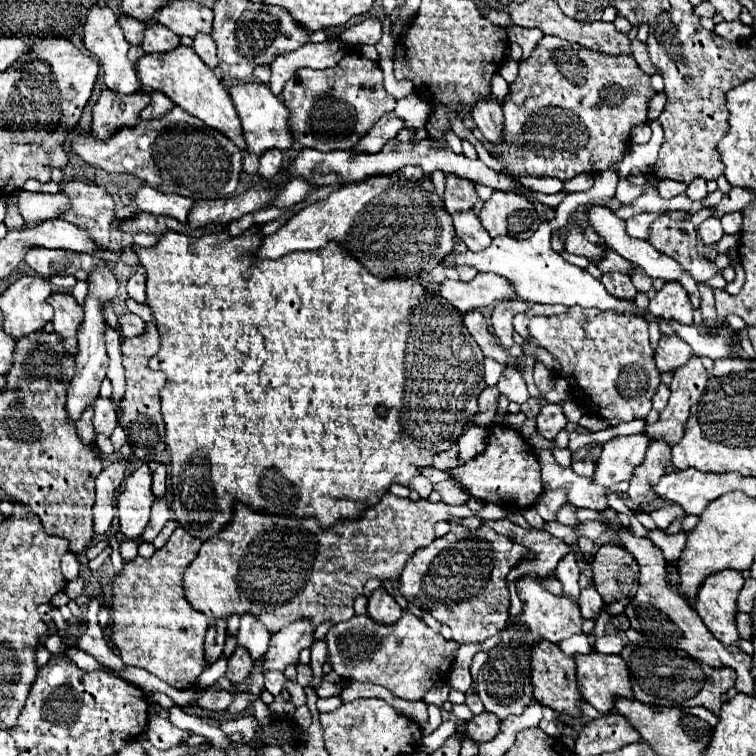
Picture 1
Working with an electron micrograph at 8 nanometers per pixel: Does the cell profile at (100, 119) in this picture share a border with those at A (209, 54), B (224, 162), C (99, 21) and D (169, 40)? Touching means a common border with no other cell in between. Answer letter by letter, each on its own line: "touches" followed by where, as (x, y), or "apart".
A: apart
B: touches (113, 131)
C: touches (122, 93)
D: apart

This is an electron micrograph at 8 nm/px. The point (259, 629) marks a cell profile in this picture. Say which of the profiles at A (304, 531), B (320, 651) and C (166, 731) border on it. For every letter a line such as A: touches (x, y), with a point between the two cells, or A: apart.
A: touches (260, 619)
B: apart
C: apart

